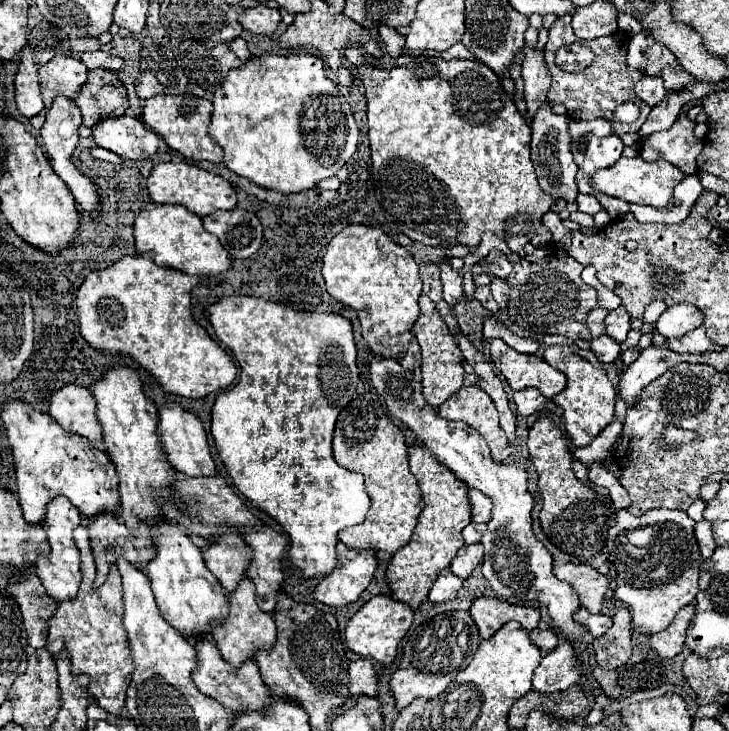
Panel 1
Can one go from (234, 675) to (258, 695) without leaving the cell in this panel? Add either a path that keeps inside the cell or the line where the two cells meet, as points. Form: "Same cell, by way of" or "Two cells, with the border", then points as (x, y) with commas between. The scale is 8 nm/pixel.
Same cell, by way of (243, 690)

